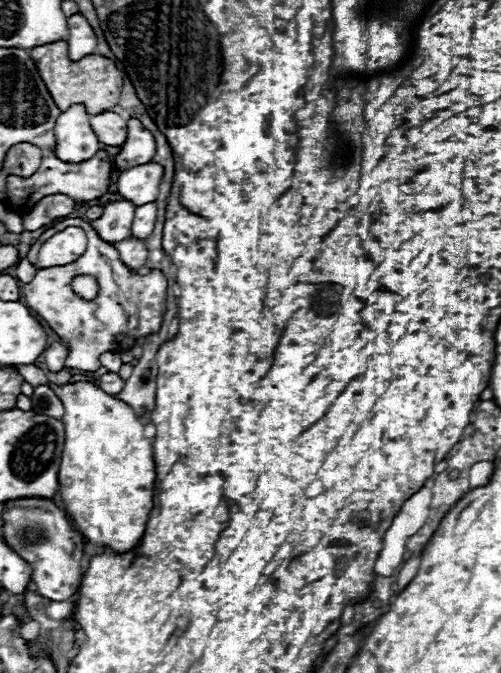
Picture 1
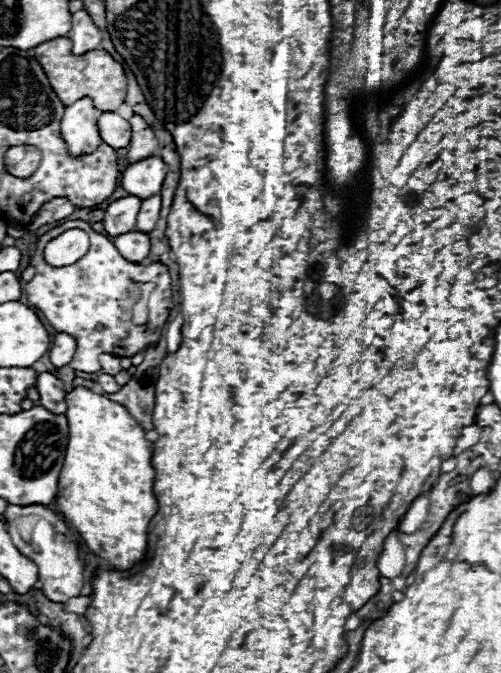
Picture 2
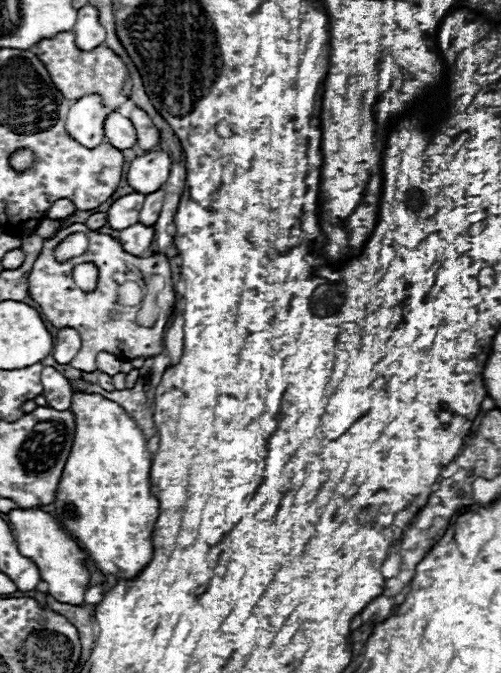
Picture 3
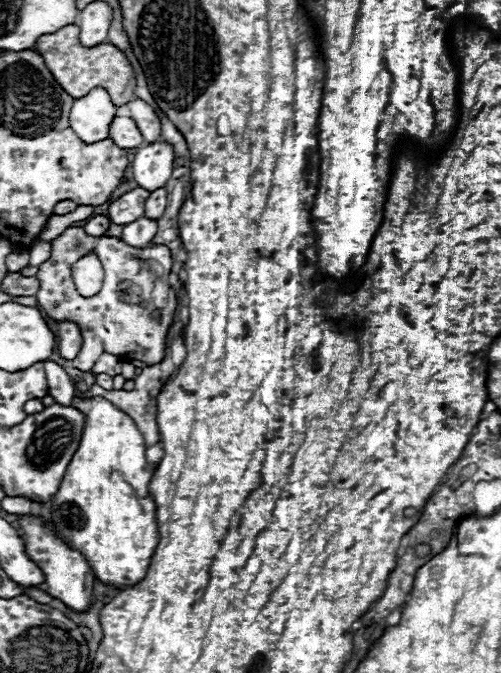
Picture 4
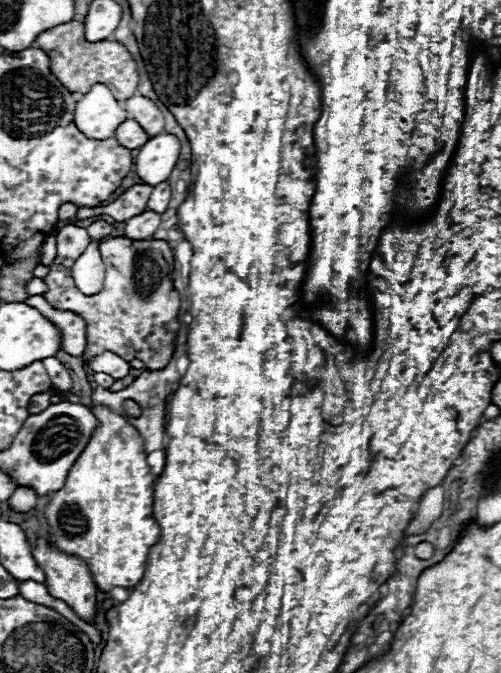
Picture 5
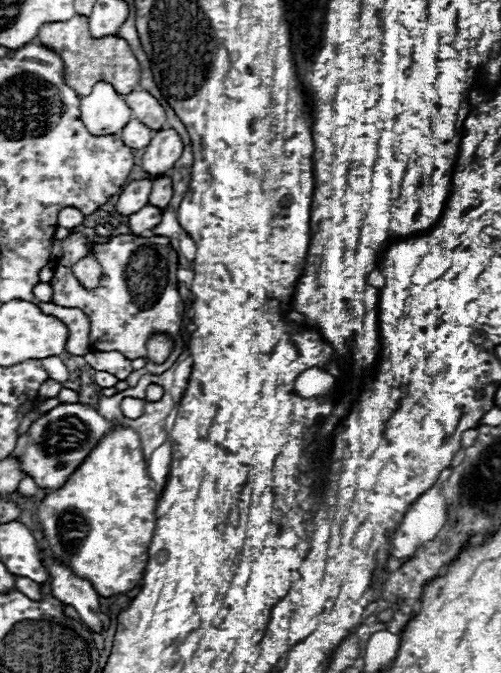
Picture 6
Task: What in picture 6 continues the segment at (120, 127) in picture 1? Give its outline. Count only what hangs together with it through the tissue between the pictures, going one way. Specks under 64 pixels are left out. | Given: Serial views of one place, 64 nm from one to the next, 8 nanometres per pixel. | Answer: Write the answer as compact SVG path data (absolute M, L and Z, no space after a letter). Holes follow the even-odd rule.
M130 120L126 124L126 128L122 130L122 140L130 148L144 148L144 146L148 146L152 136L154 136L154 130L150 130L148 126L144 126L138 120Z

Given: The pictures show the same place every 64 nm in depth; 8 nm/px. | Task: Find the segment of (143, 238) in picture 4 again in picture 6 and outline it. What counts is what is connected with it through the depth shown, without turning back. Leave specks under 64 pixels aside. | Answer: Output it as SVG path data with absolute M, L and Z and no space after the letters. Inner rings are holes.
M146 204L130 216L130 232L142 234L144 230L152 230L156 224L160 224L160 220L162 220L162 210L158 206Z

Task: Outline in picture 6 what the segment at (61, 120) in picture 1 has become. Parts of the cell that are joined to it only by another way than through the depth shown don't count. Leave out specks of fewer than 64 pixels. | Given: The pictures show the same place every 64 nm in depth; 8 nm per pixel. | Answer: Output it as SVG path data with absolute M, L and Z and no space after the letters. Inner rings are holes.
M98 82L94 90L82 98L82 122L92 134L120 134L130 122L132 110L126 100L116 94L110 82Z

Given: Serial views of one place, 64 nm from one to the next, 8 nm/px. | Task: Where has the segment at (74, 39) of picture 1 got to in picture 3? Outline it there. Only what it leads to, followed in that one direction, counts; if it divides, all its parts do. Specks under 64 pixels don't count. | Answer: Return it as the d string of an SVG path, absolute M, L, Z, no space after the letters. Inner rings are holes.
M90 4L78 10L78 20L72 30L76 34L76 46L80 50L92 50L100 46L106 38L106 30L98 20L98 8Z

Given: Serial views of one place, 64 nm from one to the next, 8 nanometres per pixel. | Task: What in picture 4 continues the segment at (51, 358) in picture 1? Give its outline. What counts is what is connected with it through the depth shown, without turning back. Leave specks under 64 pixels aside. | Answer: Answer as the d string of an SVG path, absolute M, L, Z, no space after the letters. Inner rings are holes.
M64 320L58 322L58 332L56 332L56 346L62 358L66 360L74 360L78 356L78 352L82 350L82 332L80 326L76 322Z

